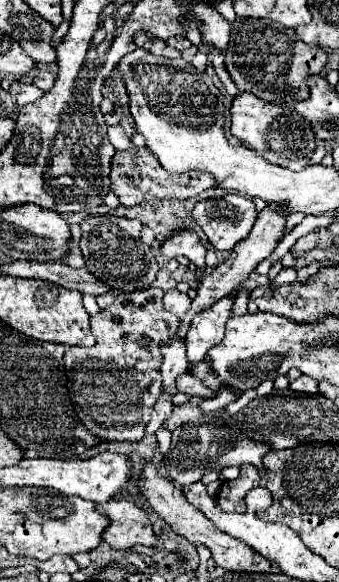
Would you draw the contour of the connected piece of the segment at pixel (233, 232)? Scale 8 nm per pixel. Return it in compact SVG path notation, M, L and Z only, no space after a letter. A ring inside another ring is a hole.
M226 194L214 200L200 200L190 216L204 230L212 248L218 252L230 252L244 234L252 230L256 208L254 202L244 196Z

